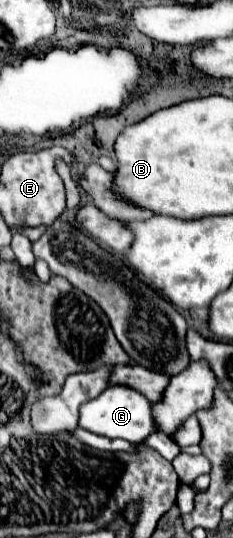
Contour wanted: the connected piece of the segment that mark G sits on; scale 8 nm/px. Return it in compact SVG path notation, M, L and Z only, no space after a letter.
M123 385L107 387L99 397L95 397L89 403L83 403L79 409L79 423L83 429L91 433L97 433L109 439L121 437L133 443L145 439L155 431L155 423L151 417L151 403L139 391L133 391L131 387L123 387Z

